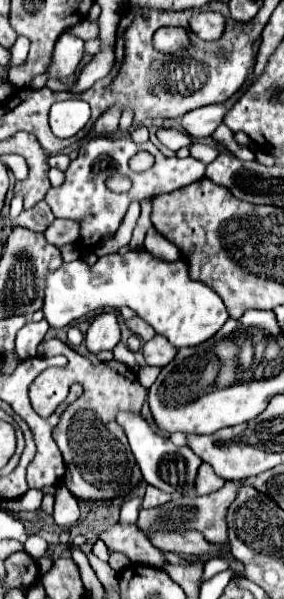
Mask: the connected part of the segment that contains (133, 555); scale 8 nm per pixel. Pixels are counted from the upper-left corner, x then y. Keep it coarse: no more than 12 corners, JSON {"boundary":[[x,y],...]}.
{"boundary":[[135,524],[101,532],[109,550],[153,568],[167,558]]}

